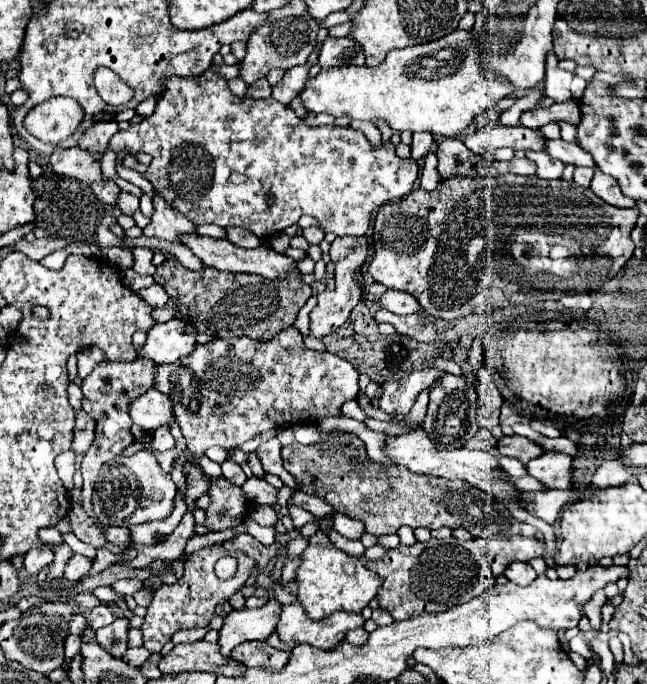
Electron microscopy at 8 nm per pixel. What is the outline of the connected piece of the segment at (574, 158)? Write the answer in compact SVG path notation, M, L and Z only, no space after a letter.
M546 140L546 152L554 160L562 160L564 164L586 166L592 170L598 168L594 166L594 158L590 158L590 154L586 154L586 150L582 150L578 144L568 144L564 140Z

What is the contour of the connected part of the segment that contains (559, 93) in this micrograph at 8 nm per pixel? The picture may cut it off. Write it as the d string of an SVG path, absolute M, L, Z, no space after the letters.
M550 54L546 60L546 96L550 96L554 102L568 102L572 98L570 94L570 82L572 72L558 68L556 54Z

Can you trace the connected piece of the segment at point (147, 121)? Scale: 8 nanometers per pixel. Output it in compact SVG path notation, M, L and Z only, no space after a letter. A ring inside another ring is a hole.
M210 66L196 78L168 78L164 92L158 96L154 114L132 124L128 130L118 130L108 150L114 154L124 150L130 154L150 154L152 162L142 176L170 206L196 226L242 226L262 240L296 224L302 214L318 218L324 232L336 236L364 236L374 208L408 194L418 176L416 162L412 158L398 158L392 142L374 146L360 130L336 124L312 128L284 104L234 96L216 66ZM266 192L272 192L276 198L272 206L266 204Z

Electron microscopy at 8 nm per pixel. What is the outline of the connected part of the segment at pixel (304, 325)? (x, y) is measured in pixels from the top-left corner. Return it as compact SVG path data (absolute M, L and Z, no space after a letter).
M311 296L306 302L306 304L300 309L298 316L293 324L293 326L296 329L298 329L304 336L309 335L309 314L312 311L312 309L316 306L316 304L317 298L315 296Z

